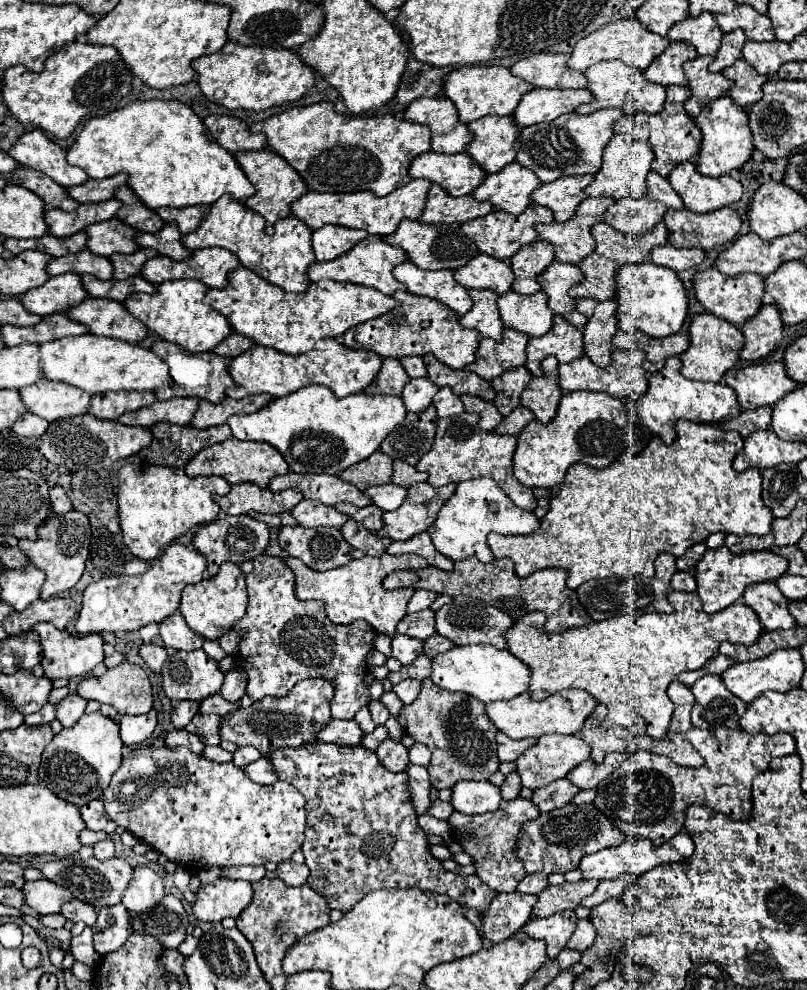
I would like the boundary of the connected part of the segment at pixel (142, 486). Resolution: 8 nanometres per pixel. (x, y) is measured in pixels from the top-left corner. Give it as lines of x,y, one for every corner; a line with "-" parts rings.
150,464
122,466
118,484
118,512
124,544
134,556
154,560
164,546
186,534
190,528
216,520
220,508
214,502
214,494
224,492
230,492
230,484
220,476
188,478
182,468

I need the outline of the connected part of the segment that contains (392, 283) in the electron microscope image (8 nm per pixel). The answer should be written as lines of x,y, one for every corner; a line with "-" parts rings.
366,236
366,240
360,240
350,252
342,254
336,260
330,262
314,262
308,268
308,276
310,280
318,282
322,278
328,280
336,280
336,282
352,282
352,284
362,284
362,286
372,286
384,294
394,294
398,290
404,290
404,284
400,284
398,280
394,280
392,268
398,266
400,262
406,262
406,252
402,252
400,248
394,248
390,244
386,244
386,240
382,236

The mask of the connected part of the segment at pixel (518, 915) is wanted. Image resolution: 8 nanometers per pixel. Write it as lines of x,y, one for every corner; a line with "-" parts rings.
520,892
498,894
482,916
482,934
492,942
502,942
516,934
530,920
536,900
536,896

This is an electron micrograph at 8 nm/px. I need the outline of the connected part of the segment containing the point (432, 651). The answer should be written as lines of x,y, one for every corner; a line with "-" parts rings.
434,634
428,640
424,640
424,654
430,656
430,658
434,658
438,654
444,654
444,652
448,652
452,648
454,648
454,642
444,638
444,636
440,636
440,634

